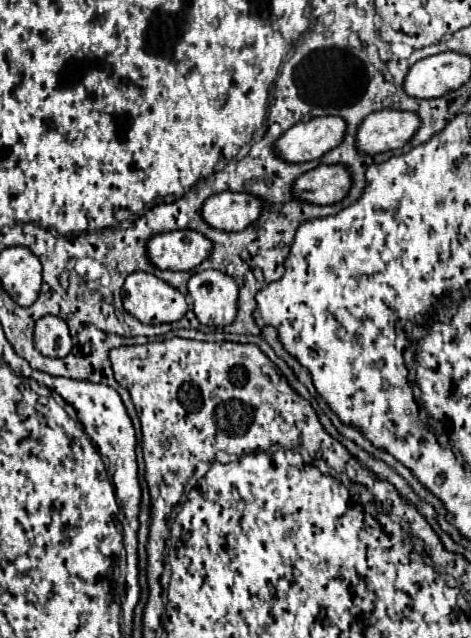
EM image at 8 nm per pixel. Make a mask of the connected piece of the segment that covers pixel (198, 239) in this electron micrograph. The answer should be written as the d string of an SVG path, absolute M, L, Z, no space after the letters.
M191 229L159 233L145 247L149 261L169 271L191 271L211 253L211 241Z

